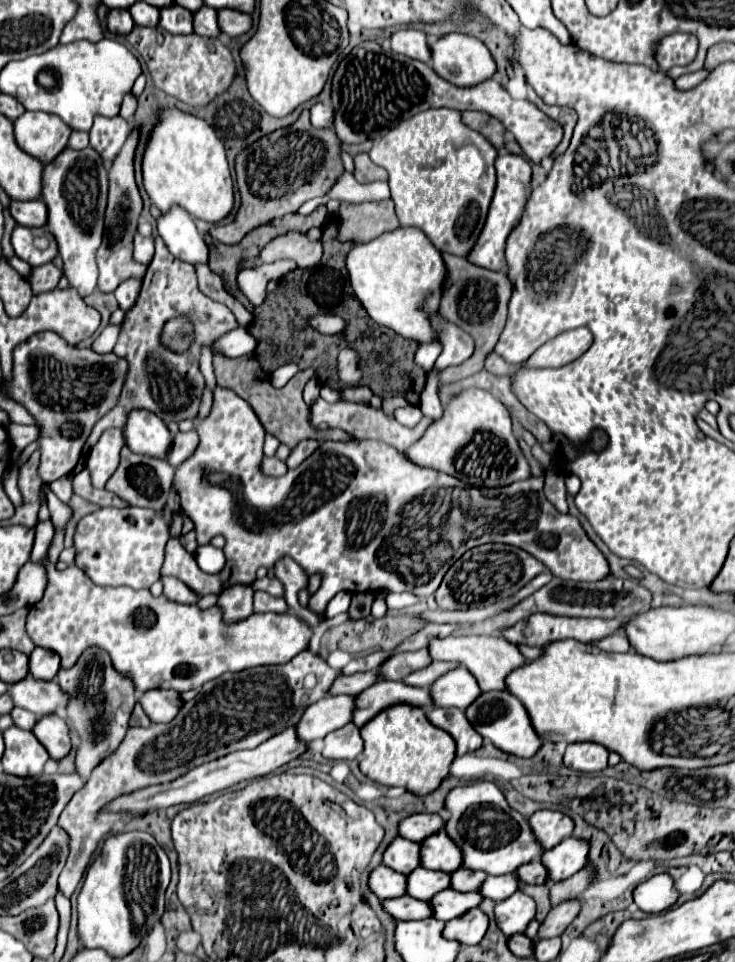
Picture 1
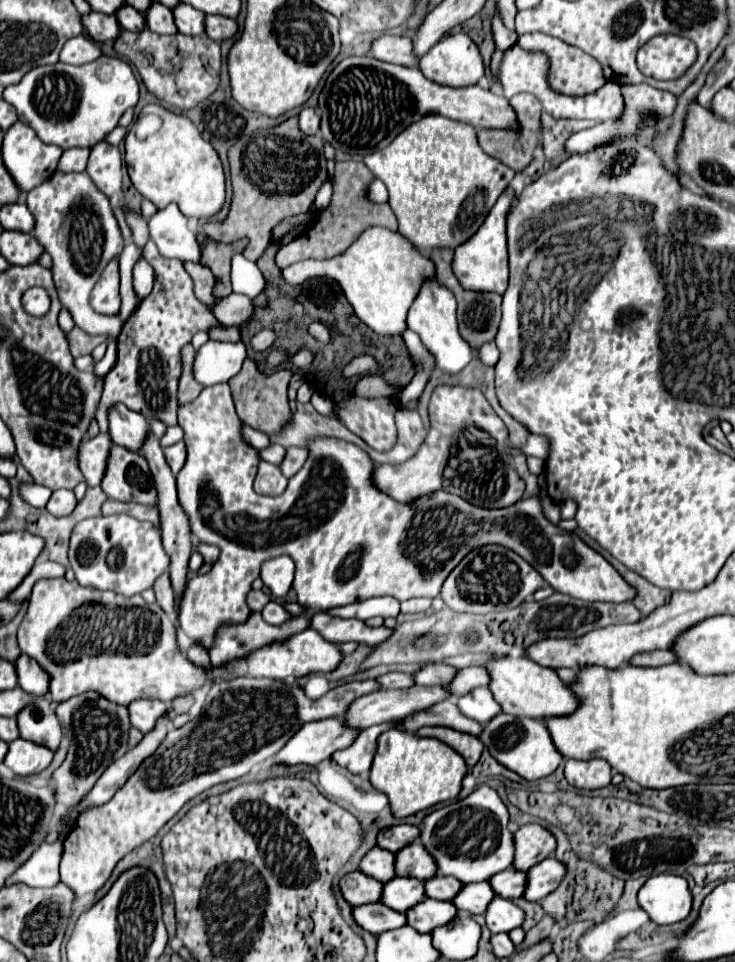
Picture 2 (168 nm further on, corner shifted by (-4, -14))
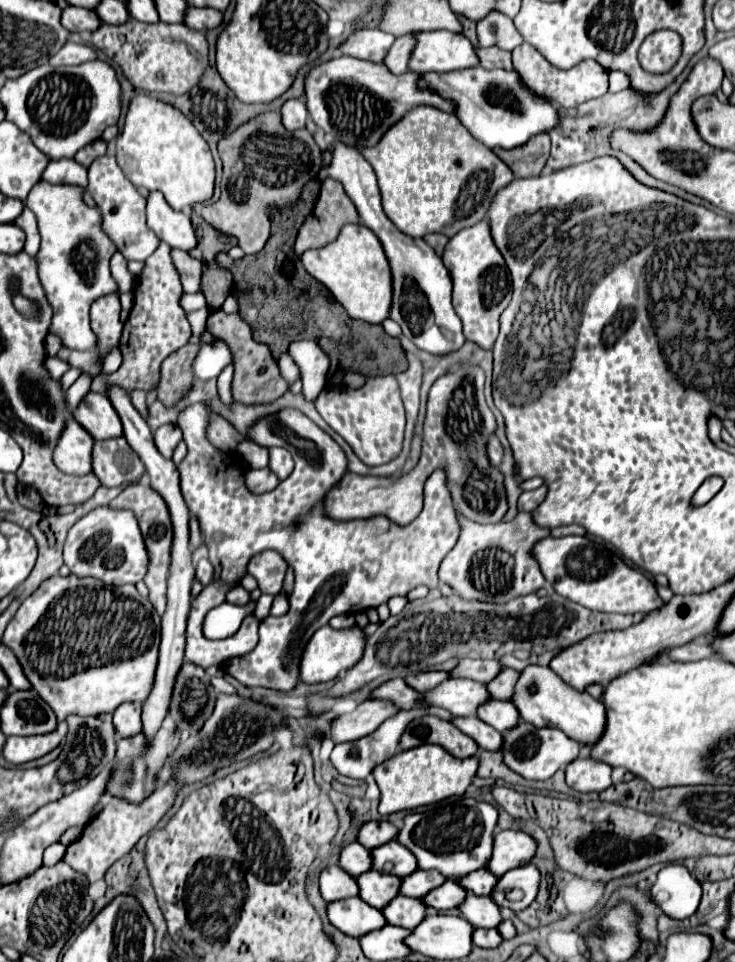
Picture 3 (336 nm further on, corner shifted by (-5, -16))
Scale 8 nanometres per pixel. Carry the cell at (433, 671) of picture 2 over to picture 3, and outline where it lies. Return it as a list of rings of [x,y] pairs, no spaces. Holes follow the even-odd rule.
[[[463,658],[451,672],[449,678],[471,678],[477,682],[489,682],[499,674],[501,666],[497,660],[473,660]]]

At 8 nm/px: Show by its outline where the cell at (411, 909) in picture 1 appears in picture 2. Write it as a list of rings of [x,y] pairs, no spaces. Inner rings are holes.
[[[380,902],[354,906],[352,908],[352,918],[360,928],[364,928],[366,932],[370,932],[374,936],[378,936],[380,932],[388,932],[388,930],[394,930],[394,928],[400,928],[400,926],[406,924],[402,912],[388,910],[388,906],[384,906]]]

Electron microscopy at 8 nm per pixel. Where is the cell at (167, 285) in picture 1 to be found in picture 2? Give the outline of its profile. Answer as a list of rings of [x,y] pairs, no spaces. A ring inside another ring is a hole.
[[[154,242],[144,246],[142,256],[156,272],[154,290],[138,304],[132,316],[124,322],[124,328],[118,336],[118,360],[104,376],[102,396],[96,408],[100,432],[108,432],[106,414],[116,402],[122,402],[148,420],[156,418],[166,426],[174,426],[178,412],[176,386],[180,378],[180,346],[188,344],[198,330],[206,332],[210,326],[220,324],[210,308],[194,296],[192,278],[178,258],[164,258]]]

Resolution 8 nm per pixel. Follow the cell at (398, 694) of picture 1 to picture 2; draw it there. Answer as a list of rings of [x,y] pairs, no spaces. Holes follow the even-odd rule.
[[[452,700],[440,702],[440,706],[422,710],[420,714],[416,714],[416,718],[406,718],[402,724],[406,732],[416,732],[420,726],[448,726],[472,736],[480,736],[482,732],[482,726],[476,720],[466,718]]]

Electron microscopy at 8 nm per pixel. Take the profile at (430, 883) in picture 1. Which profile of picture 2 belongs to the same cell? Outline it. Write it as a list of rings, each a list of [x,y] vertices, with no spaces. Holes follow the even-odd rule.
[[[392,878],[382,884],[380,902],[396,912],[408,910],[408,906],[416,906],[416,902],[424,900],[424,882],[416,878]]]

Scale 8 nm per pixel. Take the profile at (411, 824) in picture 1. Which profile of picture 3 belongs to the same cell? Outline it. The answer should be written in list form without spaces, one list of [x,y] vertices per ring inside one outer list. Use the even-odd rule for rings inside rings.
[[[369,822],[359,830],[359,844],[373,850],[377,848],[377,844],[387,844],[389,840],[397,838],[397,832],[399,828],[395,828],[391,822]]]

